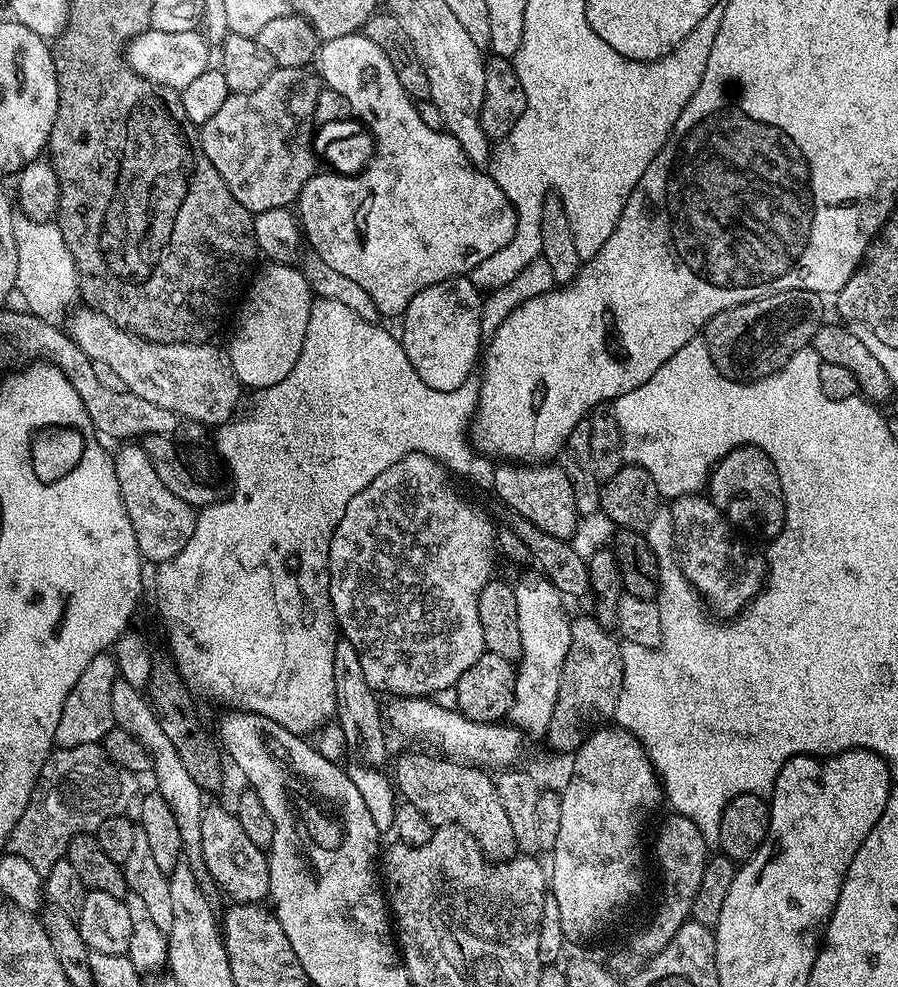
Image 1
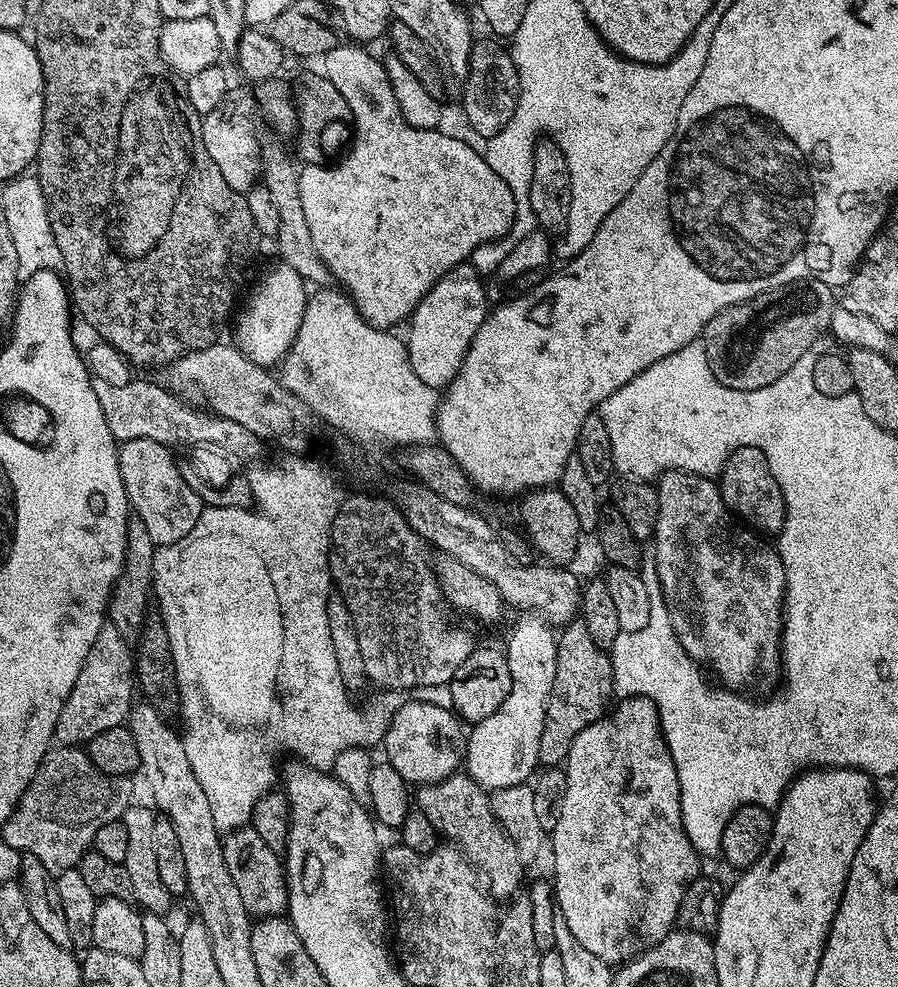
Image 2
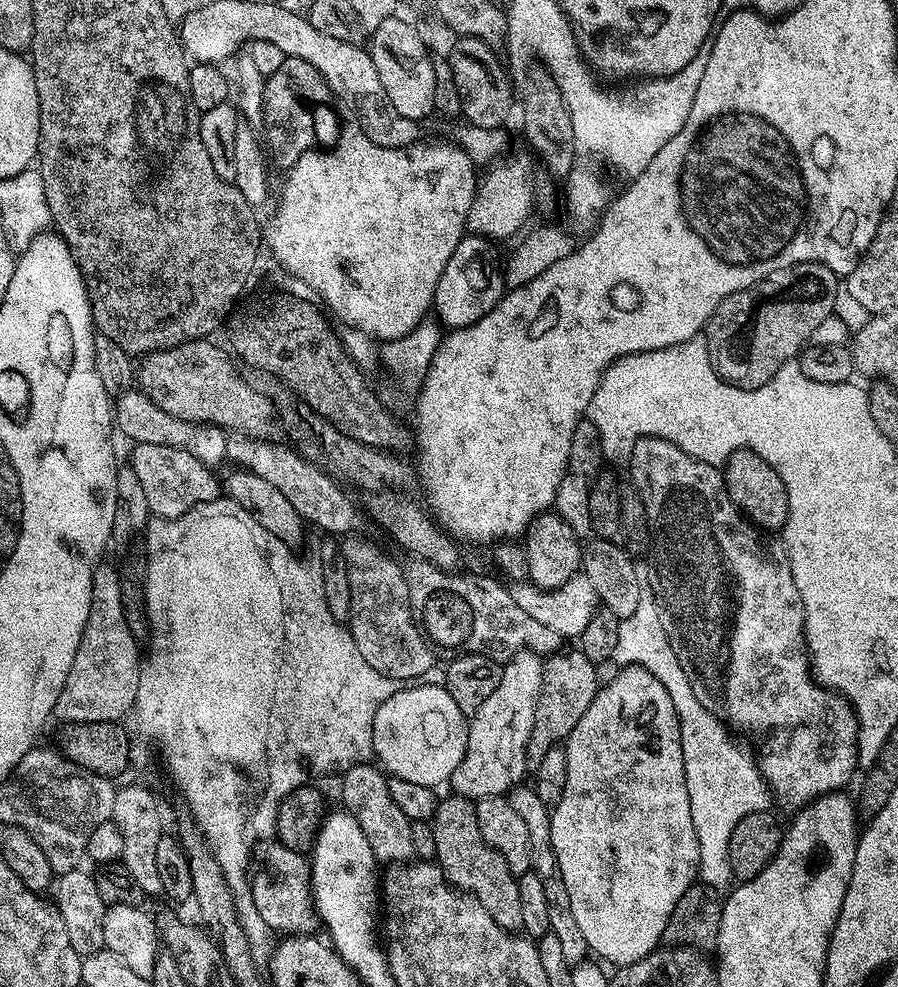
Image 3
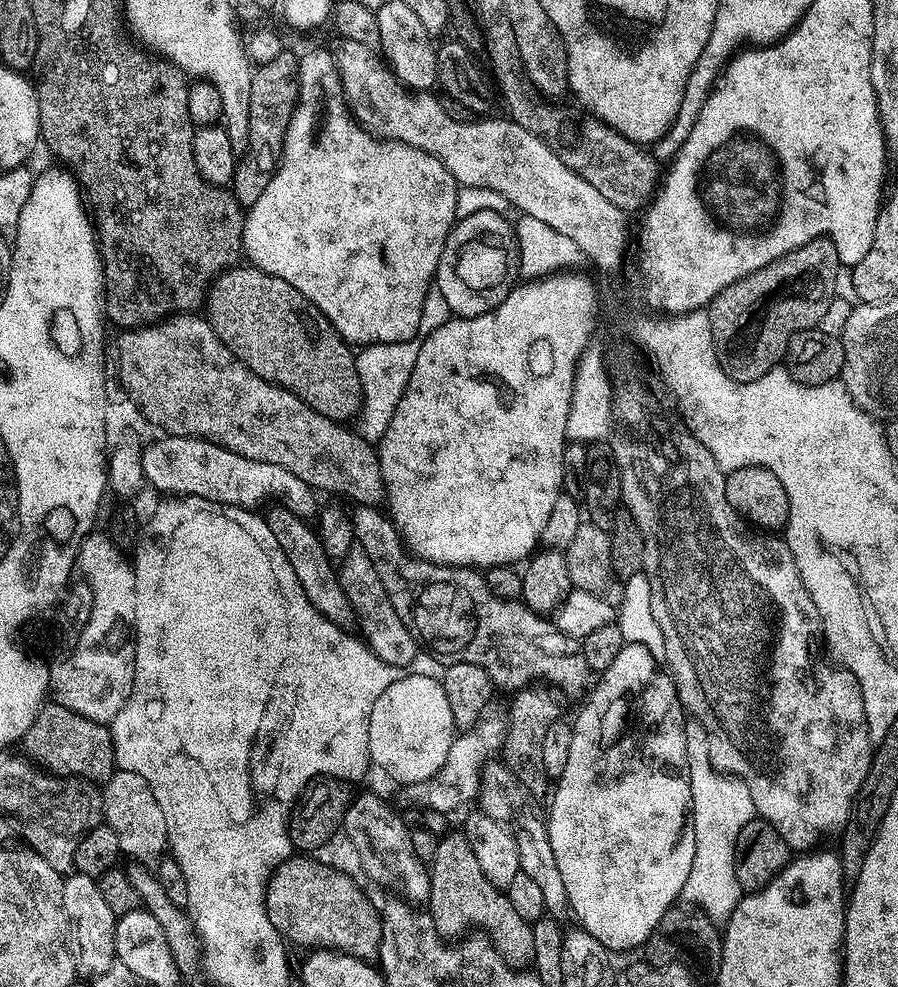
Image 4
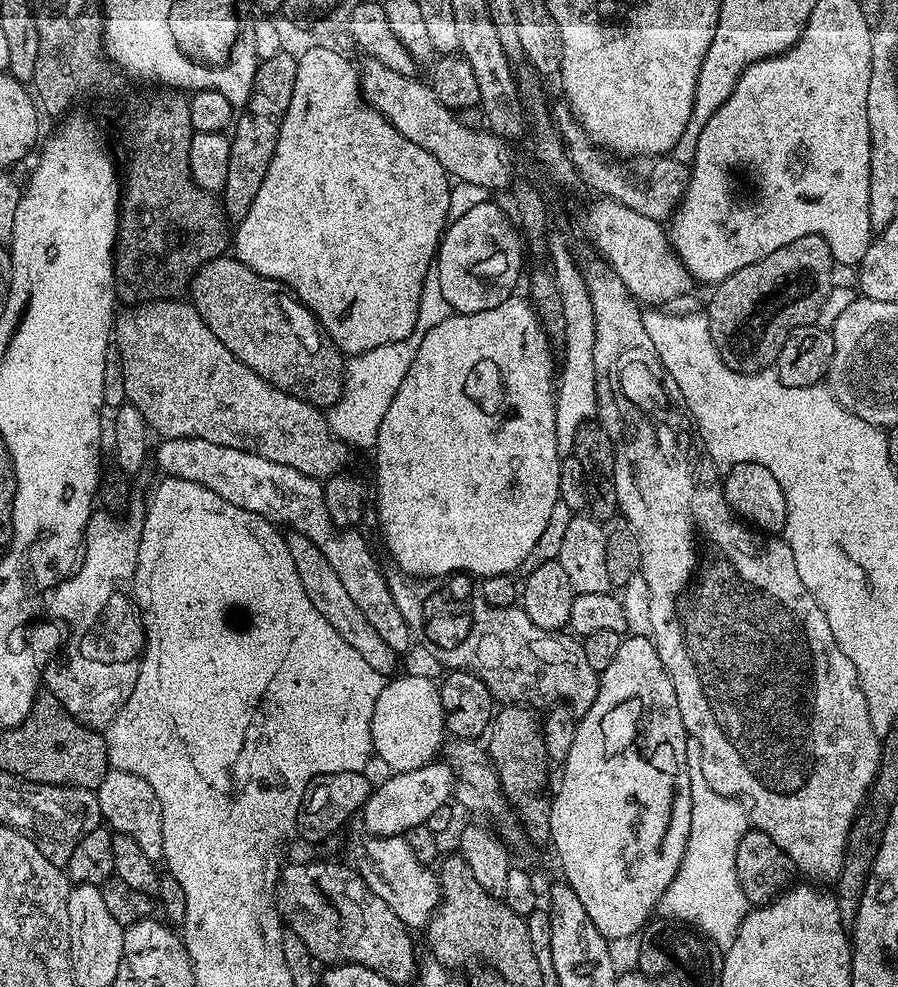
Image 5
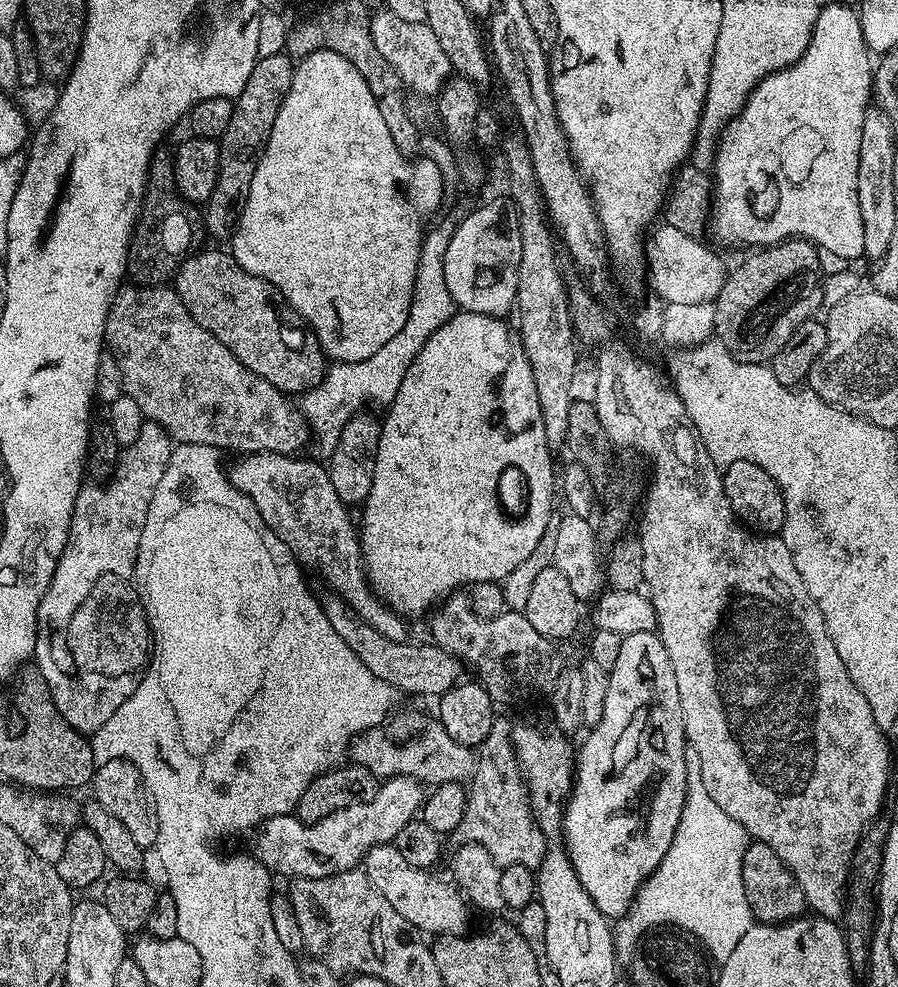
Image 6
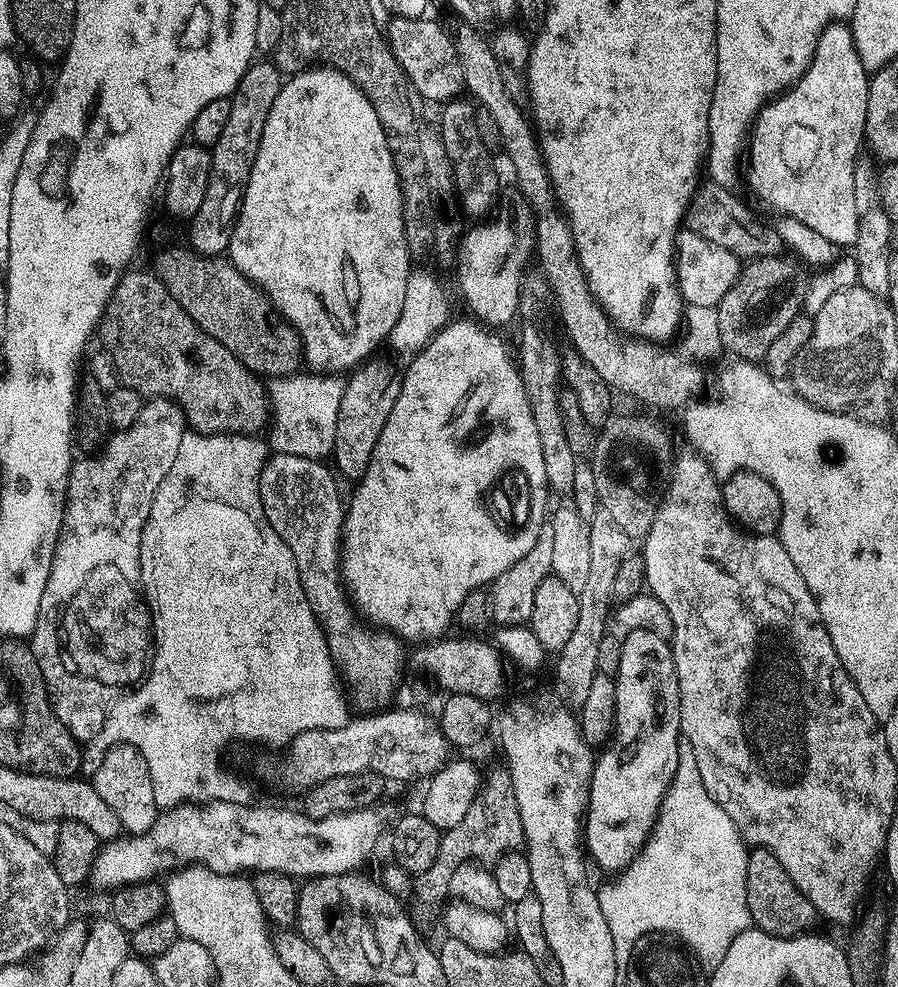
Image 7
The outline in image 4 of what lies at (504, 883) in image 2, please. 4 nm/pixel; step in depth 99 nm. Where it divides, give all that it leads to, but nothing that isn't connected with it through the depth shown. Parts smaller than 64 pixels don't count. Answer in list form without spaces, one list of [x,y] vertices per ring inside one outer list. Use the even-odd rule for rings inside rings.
[[[452,830],[437,839],[430,875],[432,877],[430,911],[432,921],[441,936],[454,938],[475,926],[492,939],[496,949],[504,955],[509,964],[513,966],[532,964],[534,954],[532,924],[526,918],[521,918],[518,910],[514,910],[507,891],[501,890],[494,882],[490,882],[490,878],[486,878],[482,866],[478,866],[478,858],[474,858],[474,850],[470,850],[470,842],[464,837],[463,831]]]

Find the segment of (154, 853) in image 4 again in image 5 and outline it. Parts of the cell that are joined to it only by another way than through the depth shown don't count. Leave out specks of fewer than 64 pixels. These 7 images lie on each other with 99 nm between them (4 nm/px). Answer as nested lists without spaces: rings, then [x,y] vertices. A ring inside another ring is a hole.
[[[112,768],[102,778],[99,788],[95,789],[98,806],[106,821],[107,827],[113,833],[134,838],[146,854],[154,862],[163,857],[162,850],[162,806],[150,786],[138,774],[127,772],[121,768]]]

